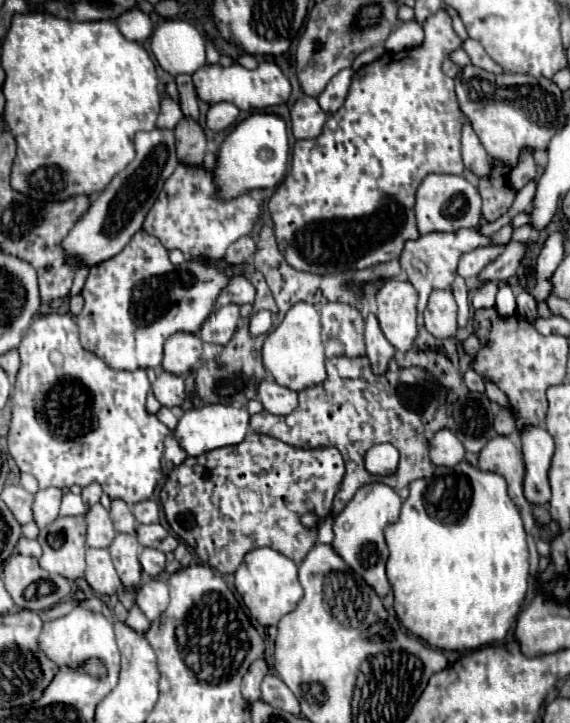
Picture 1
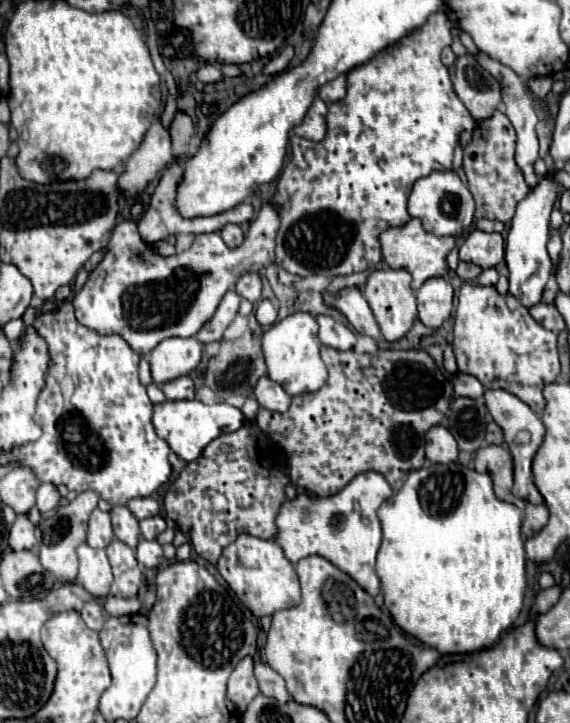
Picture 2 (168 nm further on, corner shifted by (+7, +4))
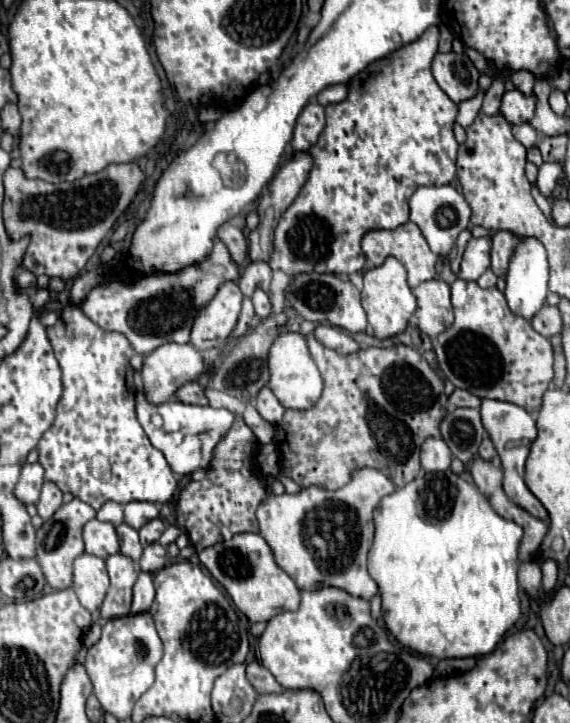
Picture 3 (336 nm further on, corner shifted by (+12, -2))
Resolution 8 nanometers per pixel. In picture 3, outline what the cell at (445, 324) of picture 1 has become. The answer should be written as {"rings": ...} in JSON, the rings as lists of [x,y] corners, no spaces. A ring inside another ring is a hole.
{"rings":[[[428,280],[414,288],[418,298],[416,320],[418,328],[430,338],[438,336],[448,324],[452,324],[452,304],[450,304],[450,286],[444,280]]]}

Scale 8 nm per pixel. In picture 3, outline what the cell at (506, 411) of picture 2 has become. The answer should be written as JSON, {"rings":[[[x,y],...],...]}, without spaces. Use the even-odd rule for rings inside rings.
{"rings":[[[482,400],[482,424],[486,428],[486,432],[492,438],[492,444],[502,460],[502,470],[504,470],[504,492],[506,496],[518,504],[520,508],[524,508],[528,514],[532,514],[534,518],[540,520],[548,520],[548,512],[542,506],[542,502],[528,490],[528,486],[524,484],[524,462],[528,458],[530,452],[530,444],[536,438],[536,422],[532,420],[532,416],[510,402],[500,402],[500,400]]]}

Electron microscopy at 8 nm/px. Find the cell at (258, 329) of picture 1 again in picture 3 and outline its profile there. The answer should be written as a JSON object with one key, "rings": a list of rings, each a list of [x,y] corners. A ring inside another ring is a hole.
{"rings":[[[256,288],[256,292],[252,294],[252,302],[254,302],[256,314],[260,318],[266,318],[270,314],[270,300],[268,300],[268,294],[262,288]]]}

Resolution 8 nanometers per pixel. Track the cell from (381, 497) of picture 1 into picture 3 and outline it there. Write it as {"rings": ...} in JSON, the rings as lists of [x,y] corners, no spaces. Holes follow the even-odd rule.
{"rings":[[[358,468],[352,480],[338,490],[308,486],[296,494],[268,494],[256,510],[260,534],[270,544],[278,566],[292,576],[300,590],[332,584],[352,596],[370,600],[378,594],[378,586],[366,570],[366,556],[374,538],[372,512],[394,490],[394,482],[384,472]]]}

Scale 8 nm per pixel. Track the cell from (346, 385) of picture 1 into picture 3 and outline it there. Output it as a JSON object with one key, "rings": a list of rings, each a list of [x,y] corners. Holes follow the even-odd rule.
{"rings":[[[312,334],[306,336],[308,350],[316,362],[322,378],[324,392],[310,410],[286,410],[286,434],[276,426],[276,444],[282,454],[282,470],[302,488],[322,486],[338,490],[348,484],[352,470],[370,466],[382,470],[394,480],[398,488],[412,482],[420,472],[420,446],[426,438],[440,438],[440,420],[446,416],[444,382],[428,366],[424,356],[412,346],[398,344],[394,348],[366,348],[356,354],[340,356],[324,348]]]}

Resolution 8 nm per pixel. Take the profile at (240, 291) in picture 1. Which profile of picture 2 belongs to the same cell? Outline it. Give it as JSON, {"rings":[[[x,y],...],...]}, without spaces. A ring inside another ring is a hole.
{"rings":[[[249,272],[245,276],[241,276],[235,284],[235,292],[241,298],[247,298],[249,302],[257,302],[261,296],[261,278],[257,272]]]}

